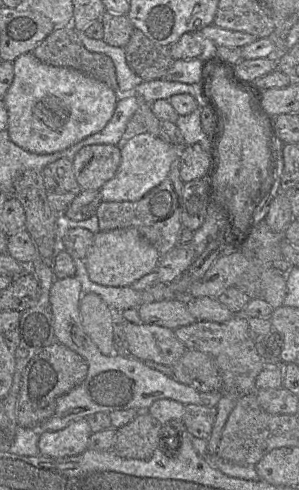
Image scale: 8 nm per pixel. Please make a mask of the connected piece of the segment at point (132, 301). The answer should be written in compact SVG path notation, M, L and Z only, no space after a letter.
M72 256L75 264L75 278L81 283L82 293L95 293L99 295L109 308L125 311L131 308L138 308L141 303L141 292L132 289L130 286L112 287L96 284L90 280L84 260Z

